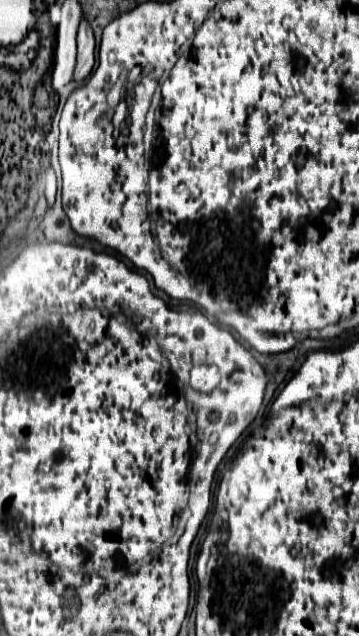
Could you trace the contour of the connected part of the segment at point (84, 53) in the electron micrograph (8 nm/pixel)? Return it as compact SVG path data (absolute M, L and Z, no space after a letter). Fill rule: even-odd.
M83 19L77 33L77 65L73 81L81 83L91 73L93 65L95 65L95 37L91 25L87 23L87 19Z

